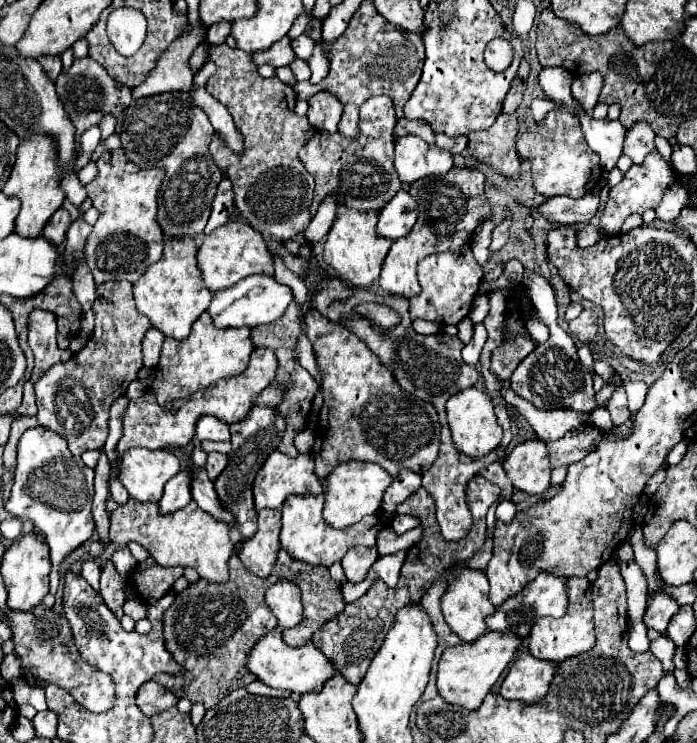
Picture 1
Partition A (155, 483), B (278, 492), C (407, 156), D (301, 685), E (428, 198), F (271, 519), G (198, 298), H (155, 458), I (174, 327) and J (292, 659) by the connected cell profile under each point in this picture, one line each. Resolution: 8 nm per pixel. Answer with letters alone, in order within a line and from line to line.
A H
B
C
D J
E
F
G I

